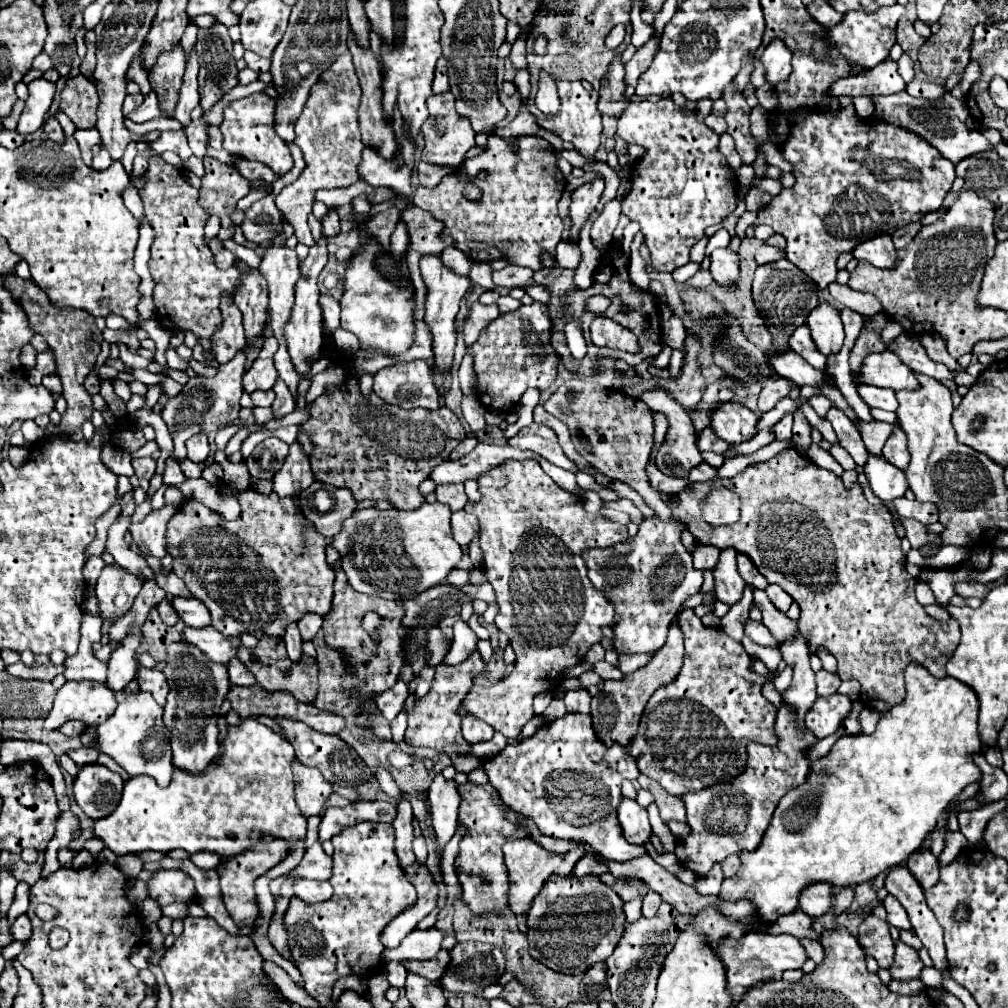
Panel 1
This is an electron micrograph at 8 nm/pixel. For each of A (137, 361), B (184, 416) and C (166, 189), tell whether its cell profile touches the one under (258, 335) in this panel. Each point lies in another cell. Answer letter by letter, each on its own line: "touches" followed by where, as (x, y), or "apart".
A: apart
B: touches (244, 360)
C: touches (237, 286)

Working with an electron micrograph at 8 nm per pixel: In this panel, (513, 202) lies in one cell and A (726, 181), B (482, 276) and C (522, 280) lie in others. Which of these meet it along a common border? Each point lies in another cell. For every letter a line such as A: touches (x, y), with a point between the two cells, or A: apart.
A: apart
B: touches (481, 261)
C: touches (523, 265)

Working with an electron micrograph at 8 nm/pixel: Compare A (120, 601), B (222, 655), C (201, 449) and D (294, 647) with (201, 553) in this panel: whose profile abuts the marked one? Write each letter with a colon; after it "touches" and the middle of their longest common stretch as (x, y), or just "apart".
A: apart
B: touches (222, 633)
C: apart
D: touches (286, 628)

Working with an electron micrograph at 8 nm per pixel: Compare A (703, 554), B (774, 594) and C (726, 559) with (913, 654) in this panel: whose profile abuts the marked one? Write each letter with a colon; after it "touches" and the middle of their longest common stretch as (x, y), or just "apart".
A: touches (710, 545)
B: touches (783, 589)
C: touches (730, 548)

